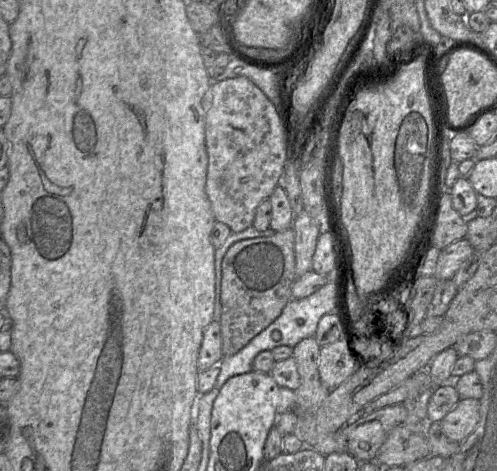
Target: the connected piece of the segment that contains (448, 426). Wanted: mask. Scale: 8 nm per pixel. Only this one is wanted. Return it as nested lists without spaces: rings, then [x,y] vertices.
[[[466,398],[459,402],[440,420],[444,435],[462,443],[478,424],[480,403],[478,399]]]

